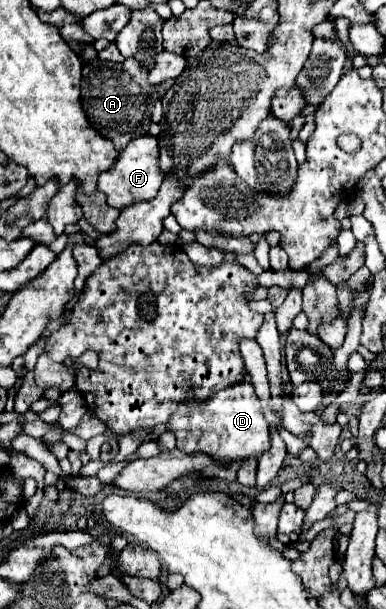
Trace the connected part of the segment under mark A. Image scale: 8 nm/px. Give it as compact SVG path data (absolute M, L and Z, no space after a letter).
M130 57L124 63L96 61L82 67L82 107L90 125L122 151L134 137L146 135L152 123L156 87L148 81L144 63Z

